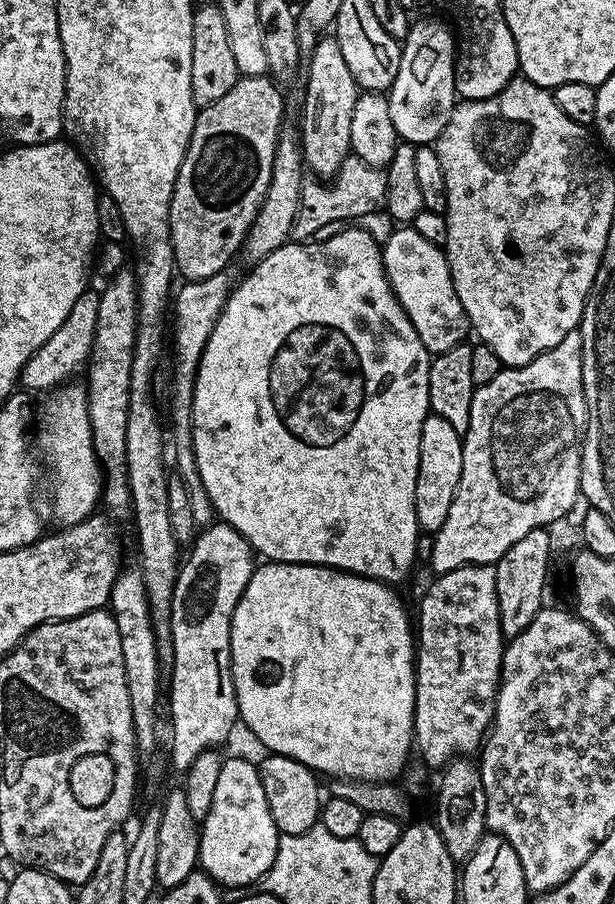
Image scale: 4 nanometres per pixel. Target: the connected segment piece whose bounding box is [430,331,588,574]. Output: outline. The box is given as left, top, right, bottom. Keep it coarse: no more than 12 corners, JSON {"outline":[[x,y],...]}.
{"outline":[[582,338],[479,385],[433,573],[580,495]]}

